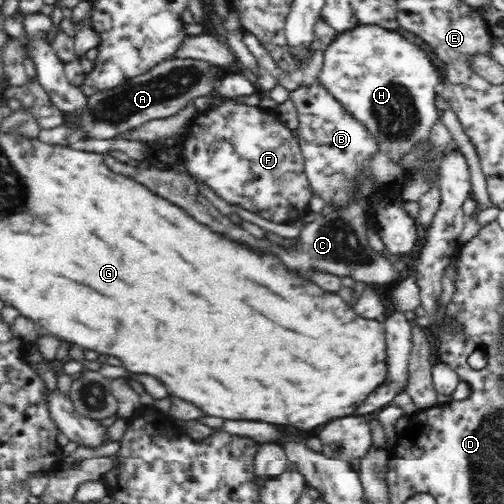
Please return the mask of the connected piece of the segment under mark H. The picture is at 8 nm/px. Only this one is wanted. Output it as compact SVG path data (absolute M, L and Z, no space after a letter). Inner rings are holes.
M358 24L358 26L352 26L352 28L344 30L344 32L338 32L334 36L334 40L323 51L323 59L323 66L317 76L318 83L325 86L332 93L332 96L335 96L336 100L339 100L356 120L359 120L370 133L377 137L382 152L394 159L398 154L408 152L416 142L428 139L430 130L439 117L438 109L435 105L435 95L438 94L435 85L439 83L440 75L438 75L438 71L434 67L434 64L432 64L432 60L428 57L428 54L420 46L412 43L412 41L408 41L397 29L388 29L377 24Z

